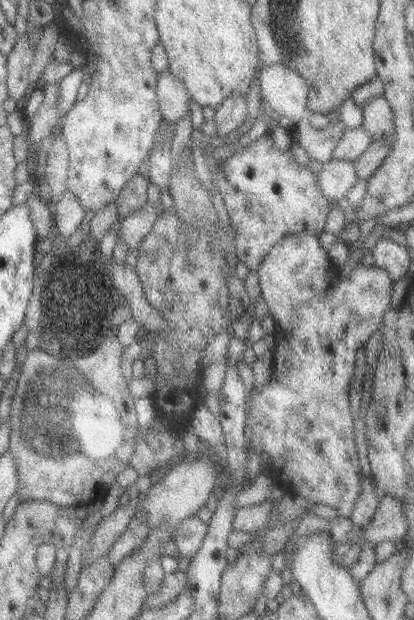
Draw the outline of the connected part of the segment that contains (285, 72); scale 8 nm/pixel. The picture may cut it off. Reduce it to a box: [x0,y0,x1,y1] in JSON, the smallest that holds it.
[258,64,307,125]

